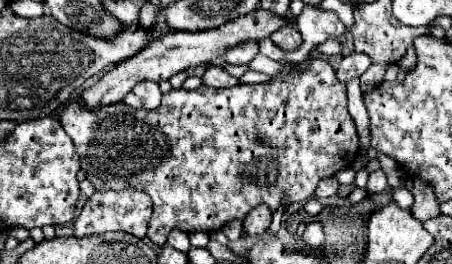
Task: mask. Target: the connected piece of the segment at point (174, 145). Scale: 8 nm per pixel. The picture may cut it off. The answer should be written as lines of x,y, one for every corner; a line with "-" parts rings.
304,59
300,63
288,63
294,65
298,69
296,75
284,75
284,77
272,77
268,83
260,83
260,85
236,85
230,89
214,89
214,87
198,87
194,91
184,91
184,89
172,89
170,93
166,93
162,97
162,105
156,111
136,111
126,107
122,101
118,101
116,105
106,105
104,109
84,109
80,95
76,99
72,99
60,113
60,125
64,127
64,131
70,135
70,139
76,145
76,153
80,155
80,167
86,171
88,181
94,185
96,191
122,191
122,189
138,189
138,191
146,191
152,189
153,215
148,226
147,237
158,247
166,245
166,237
172,229
180,229
180,231
218,231
222,229
226,223
230,223
232,219
244,219
256,205
268,205
268,209
272,209
272,213
282,205
290,205
290,203
298,203
298,201
308,201
314,195
314,189
318,185
320,179
324,177
332,177
336,175
340,169
350,167
360,151
360,143
358,143
358,133
356,133
356,125
346,109
346,85
342,81
338,81
336,77
336,69
330,65
328,59

